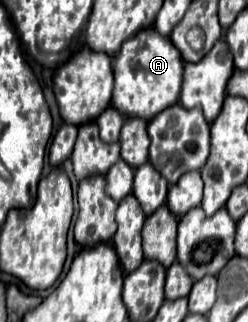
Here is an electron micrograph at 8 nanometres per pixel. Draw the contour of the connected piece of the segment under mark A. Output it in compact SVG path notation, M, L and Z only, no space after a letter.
M145 28L137 32L137 36L125 40L121 52L117 52L117 56L113 58L113 106L123 116L139 116L143 120L151 120L153 116L157 116L157 112L179 100L183 66L185 62L181 58L181 52L177 52L167 36L161 36L155 28Z

